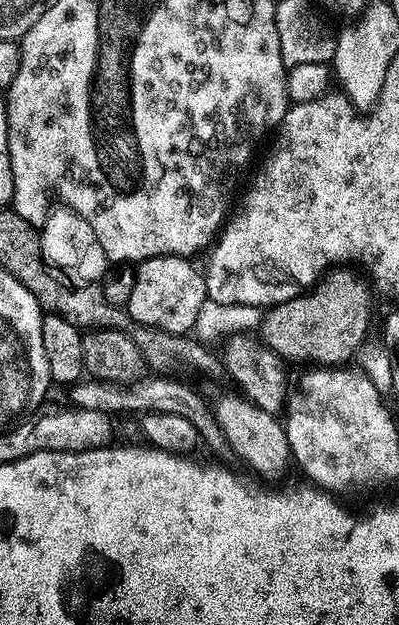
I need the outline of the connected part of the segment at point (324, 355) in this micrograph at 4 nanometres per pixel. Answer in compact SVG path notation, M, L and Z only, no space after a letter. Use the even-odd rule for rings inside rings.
M331 270L323 275L309 291L302 292L295 299L273 304L260 319L262 342L291 364L292 362L310 363L306 365L321 365L326 369L349 364L355 358L358 347L368 339L366 330L370 327L370 293L350 271L353 270Z

